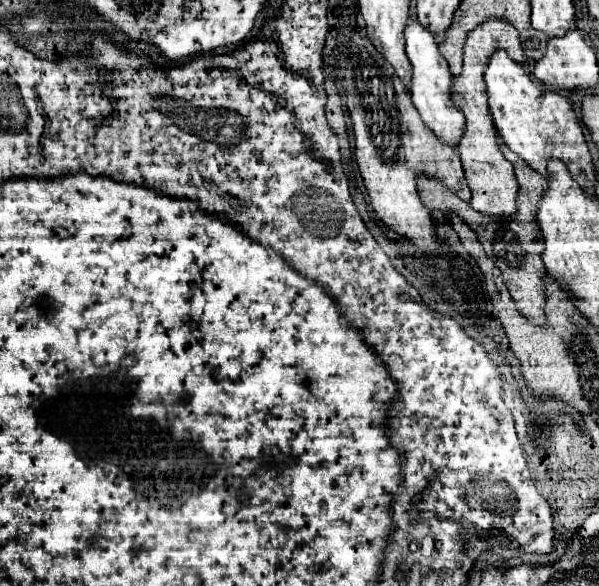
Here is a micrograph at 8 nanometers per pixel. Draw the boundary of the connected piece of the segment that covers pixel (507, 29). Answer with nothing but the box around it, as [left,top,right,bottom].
[450,18,524,218]

